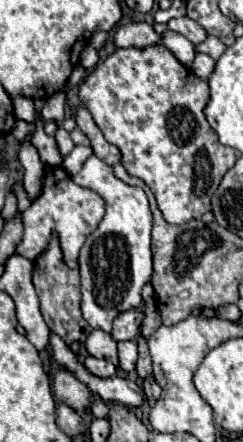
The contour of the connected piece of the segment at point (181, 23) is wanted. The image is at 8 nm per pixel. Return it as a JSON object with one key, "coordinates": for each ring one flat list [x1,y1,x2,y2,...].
{"coordinates":[[187,16,169,20,167,28,173,30,173,32,183,34,191,44,201,44,201,42,207,38,207,32,205,32,205,30,203,30,195,20,191,20,191,18,187,18]]}

